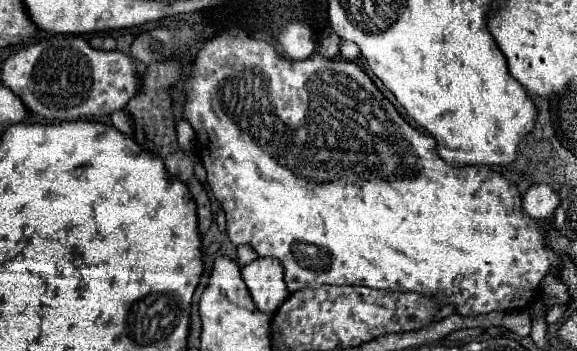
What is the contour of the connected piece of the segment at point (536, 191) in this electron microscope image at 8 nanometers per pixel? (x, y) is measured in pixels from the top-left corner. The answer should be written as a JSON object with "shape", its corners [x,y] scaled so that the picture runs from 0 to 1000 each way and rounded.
{"shape":[[[922,527],[905,567],[905,595],[925,624],[950,624],[967,590],[967,573],[971,561],[964,544],[957,544],[957,533]]]}

